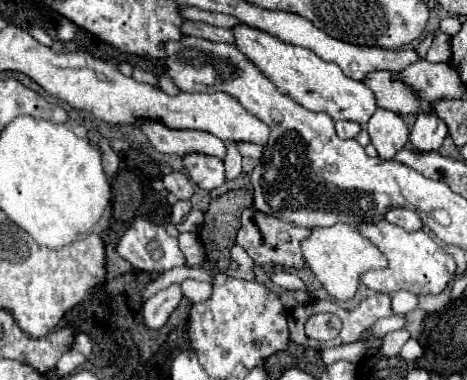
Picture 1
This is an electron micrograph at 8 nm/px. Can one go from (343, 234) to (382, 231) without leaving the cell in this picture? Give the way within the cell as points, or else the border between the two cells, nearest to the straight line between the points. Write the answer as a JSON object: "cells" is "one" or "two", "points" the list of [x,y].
{"cells":"two","points":[[357,227],[357,230],[365,238],[371,240],[388,260],[388,265],[386,265],[385,269],[365,272],[360,279],[361,286]]}

